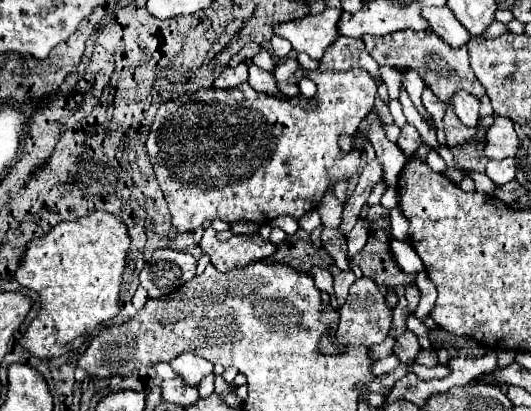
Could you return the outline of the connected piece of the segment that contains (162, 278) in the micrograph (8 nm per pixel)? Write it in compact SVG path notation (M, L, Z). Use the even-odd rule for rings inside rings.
M170 248L156 250L140 272L140 284L146 288L148 298L162 298L176 292L184 282L196 274L194 256Z

